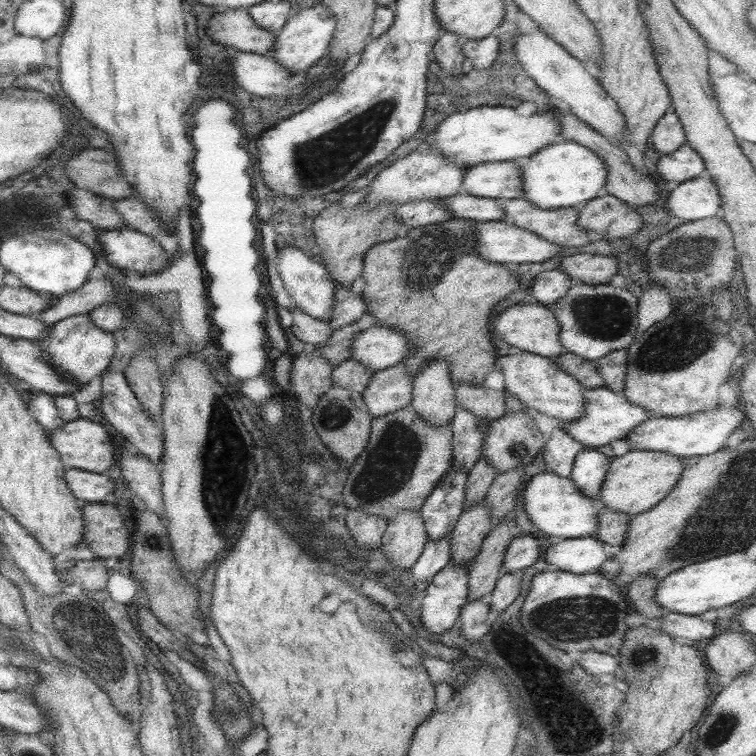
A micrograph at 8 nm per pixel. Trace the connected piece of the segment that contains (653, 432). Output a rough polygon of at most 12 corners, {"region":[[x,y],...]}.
{"region":[[739,402],[649,416],[629,450],[680,459],[717,452],[744,421]]}

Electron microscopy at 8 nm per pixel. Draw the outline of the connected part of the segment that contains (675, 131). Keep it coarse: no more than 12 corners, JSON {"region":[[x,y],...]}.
{"region":[[665,112],[649,140],[660,155],[683,145],[677,115]]}

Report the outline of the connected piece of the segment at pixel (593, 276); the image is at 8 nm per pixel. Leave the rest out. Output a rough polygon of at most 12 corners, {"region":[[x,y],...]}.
{"region":[[577,254],[561,260],[572,283],[607,285],[616,258]]}

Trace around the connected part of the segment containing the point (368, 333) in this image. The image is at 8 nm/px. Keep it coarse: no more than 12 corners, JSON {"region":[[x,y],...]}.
{"region":[[374,324],[357,332],[347,358],[378,372],[401,363],[405,335]]}

